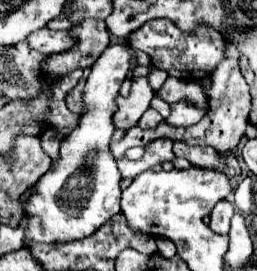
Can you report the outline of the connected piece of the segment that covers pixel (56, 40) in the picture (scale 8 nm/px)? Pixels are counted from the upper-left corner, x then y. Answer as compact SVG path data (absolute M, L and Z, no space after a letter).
M41 28L35 34L31 34L27 38L29 46L45 56L49 54L59 54L63 50L69 50L75 40L71 38L71 34L67 30L51 30L51 28Z

